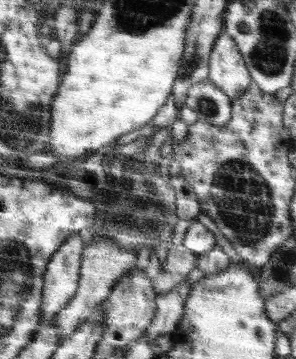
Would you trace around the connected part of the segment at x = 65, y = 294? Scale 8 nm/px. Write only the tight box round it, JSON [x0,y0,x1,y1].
[33,233,84,338]

